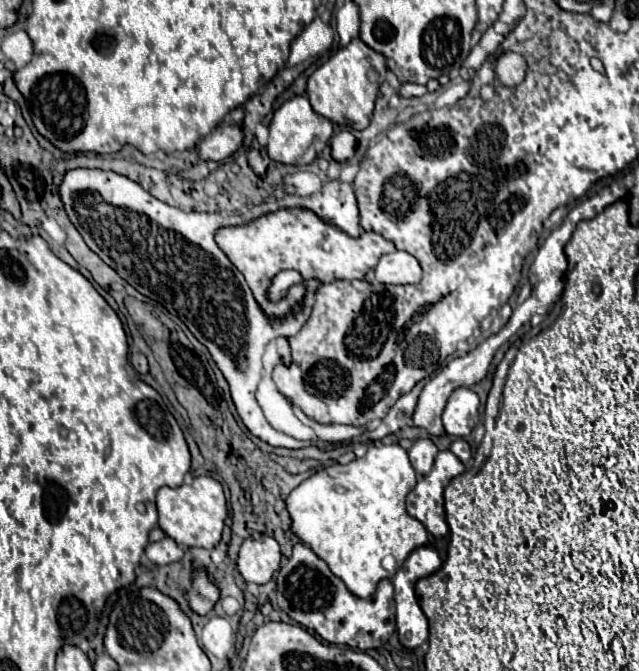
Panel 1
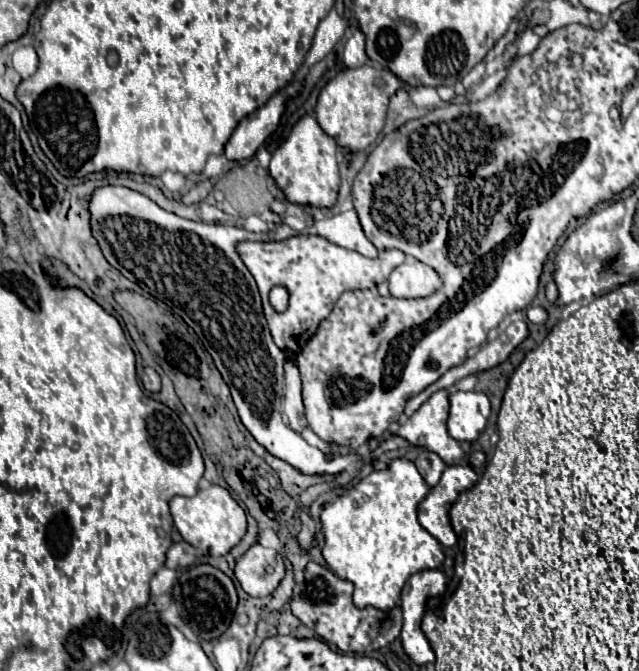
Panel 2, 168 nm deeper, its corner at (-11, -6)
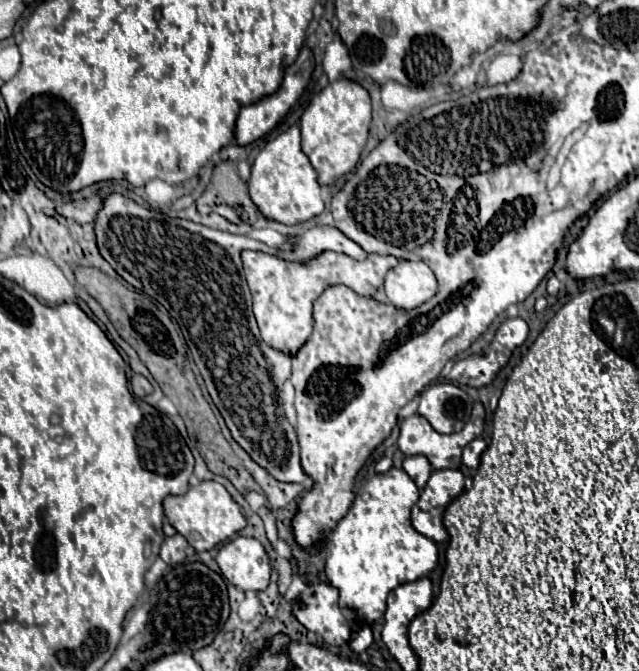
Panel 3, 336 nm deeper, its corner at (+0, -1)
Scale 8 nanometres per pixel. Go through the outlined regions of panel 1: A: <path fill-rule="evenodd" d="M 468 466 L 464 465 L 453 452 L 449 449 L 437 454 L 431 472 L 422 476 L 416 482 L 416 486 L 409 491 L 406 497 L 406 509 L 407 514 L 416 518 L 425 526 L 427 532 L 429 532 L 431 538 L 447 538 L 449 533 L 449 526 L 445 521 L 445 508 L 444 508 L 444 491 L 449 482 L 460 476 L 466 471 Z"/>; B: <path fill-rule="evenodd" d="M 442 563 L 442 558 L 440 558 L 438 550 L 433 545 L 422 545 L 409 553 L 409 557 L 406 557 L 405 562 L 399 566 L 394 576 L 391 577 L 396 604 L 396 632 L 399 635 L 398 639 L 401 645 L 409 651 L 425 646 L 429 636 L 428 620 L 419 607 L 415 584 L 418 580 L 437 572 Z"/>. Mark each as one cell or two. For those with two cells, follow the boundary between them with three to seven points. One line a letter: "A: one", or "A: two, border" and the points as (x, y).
A: one
B: one

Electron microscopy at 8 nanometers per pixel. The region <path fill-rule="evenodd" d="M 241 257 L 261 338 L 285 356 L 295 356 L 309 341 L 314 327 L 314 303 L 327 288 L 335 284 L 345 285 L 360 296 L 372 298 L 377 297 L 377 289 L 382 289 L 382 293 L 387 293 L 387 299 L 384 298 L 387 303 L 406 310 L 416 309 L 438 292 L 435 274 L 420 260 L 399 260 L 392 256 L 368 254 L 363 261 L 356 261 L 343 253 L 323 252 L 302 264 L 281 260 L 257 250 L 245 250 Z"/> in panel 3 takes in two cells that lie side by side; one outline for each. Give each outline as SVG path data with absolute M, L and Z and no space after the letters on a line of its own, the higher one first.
M245 250L241 257L261 338L285 356L295 356L309 341L314 327L314 303L327 288L341 284L360 296L377 297L375 291L383 289L387 272L397 268L400 262L396 257L377 254L368 254L363 261L356 261L343 253L334 252L323 252L305 264L281 260L257 250Z
M400 260L397 268L387 272L384 279L382 293L387 293L387 303L399 309L416 309L419 305L428 302L434 298L438 292L438 280L435 277L432 269L420 260Z

